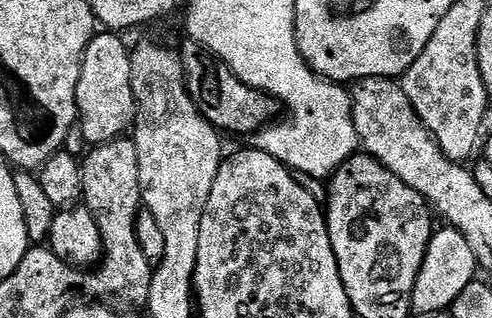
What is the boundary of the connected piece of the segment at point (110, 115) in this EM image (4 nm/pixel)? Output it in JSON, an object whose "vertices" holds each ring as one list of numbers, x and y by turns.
{"vertices":[[115,32,96,33,83,54,81,80,77,80,77,125,91,148,124,137,135,120,131,50,119,38,122,37]]}

